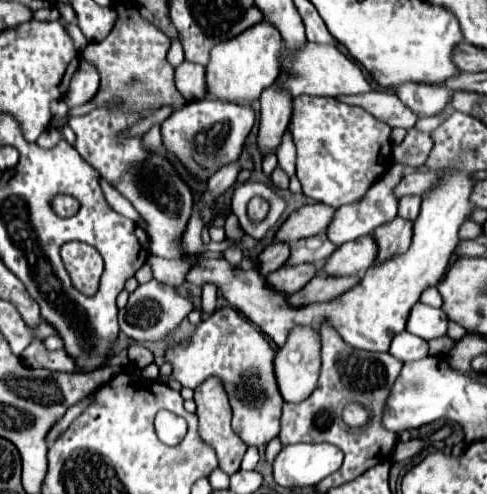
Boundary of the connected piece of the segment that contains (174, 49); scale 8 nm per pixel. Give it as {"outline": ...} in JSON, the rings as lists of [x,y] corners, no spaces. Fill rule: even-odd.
{"outline":[[[174,41],[172,47],[170,47],[170,51],[168,51],[168,63],[170,63],[174,69],[184,63],[184,51],[182,51],[182,45],[180,45],[178,41]]]}

